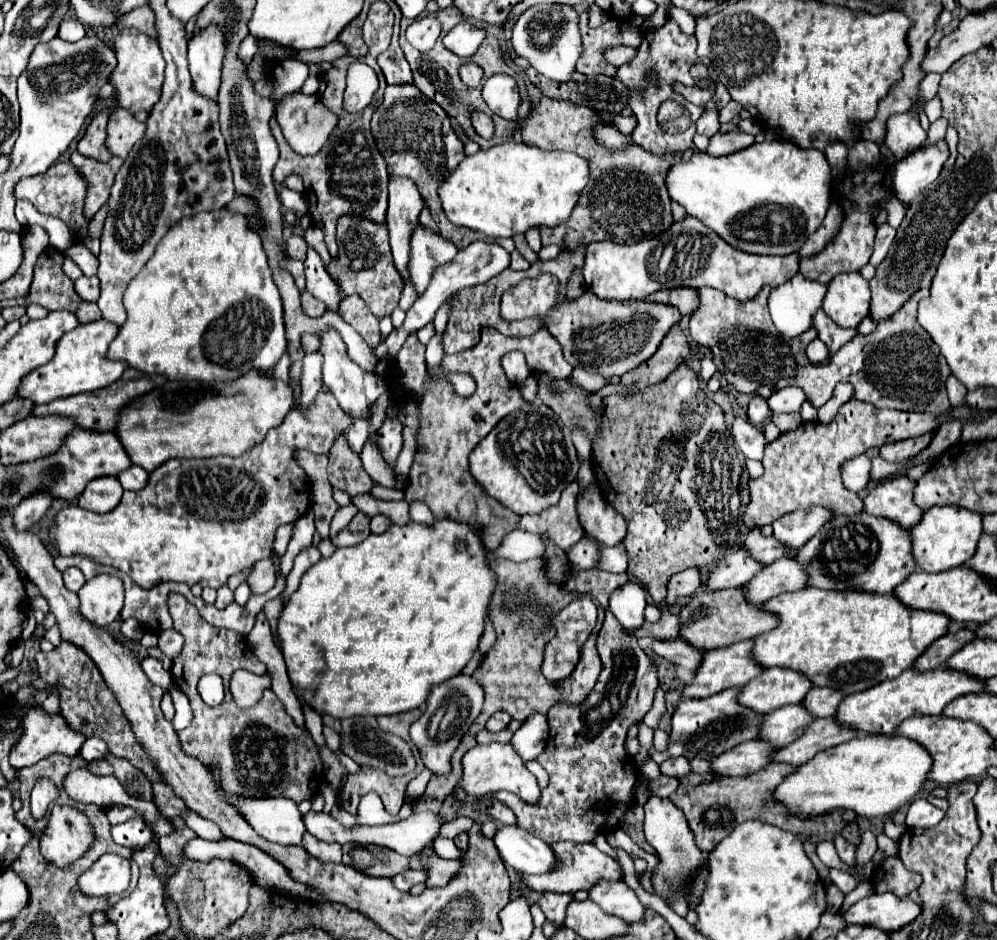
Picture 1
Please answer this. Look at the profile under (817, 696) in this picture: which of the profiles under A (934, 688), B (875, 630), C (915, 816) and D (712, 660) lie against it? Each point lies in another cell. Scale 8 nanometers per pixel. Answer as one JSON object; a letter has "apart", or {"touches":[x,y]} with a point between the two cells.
{"A":{"touches":[839,704]},"B":{"touches":[831,687]},"C":"apart","D":"apart"}

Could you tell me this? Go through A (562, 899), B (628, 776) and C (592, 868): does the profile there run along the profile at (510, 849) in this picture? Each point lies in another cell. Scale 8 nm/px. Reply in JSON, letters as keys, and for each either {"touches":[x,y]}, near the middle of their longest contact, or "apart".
{"A":"apart","B":{"touches":[533,835]},"C":{"touches":[549,872]}}

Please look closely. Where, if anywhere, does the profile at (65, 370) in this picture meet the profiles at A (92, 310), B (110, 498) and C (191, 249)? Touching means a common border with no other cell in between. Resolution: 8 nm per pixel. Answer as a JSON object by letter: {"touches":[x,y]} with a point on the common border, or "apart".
{"A":{"touches":[90,322]},"B":"apart","C":{"touches":[108,349]}}

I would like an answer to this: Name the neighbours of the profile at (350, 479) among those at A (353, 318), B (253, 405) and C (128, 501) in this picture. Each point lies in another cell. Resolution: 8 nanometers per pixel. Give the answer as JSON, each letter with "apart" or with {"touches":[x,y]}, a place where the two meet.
{"A":"apart","B":"apart","C":{"touches":[334,441]}}

